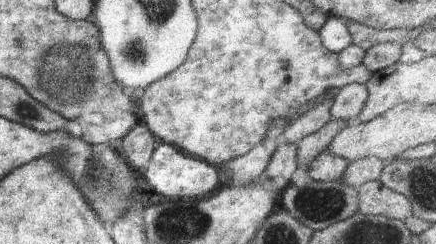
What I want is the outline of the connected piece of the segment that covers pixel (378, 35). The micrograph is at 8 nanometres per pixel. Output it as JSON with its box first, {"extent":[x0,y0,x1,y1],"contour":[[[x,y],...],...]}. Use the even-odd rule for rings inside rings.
{"extent":[347,20,414,52],"contour":[[[349,20],[347,29],[350,35],[352,35],[354,45],[358,45],[358,47],[366,52],[368,49],[374,47],[374,45],[392,43],[392,41],[398,41],[400,45],[404,45],[410,41],[408,39],[408,33],[414,28],[375,29]]]}

